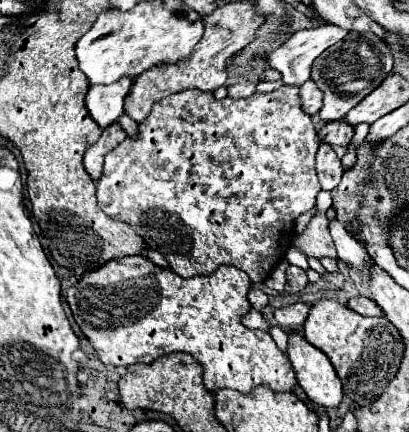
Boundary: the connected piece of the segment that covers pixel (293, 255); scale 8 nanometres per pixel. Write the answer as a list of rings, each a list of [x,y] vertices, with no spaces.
[[[291,246],[289,250],[287,250],[287,254],[285,254],[285,258],[287,258],[287,262],[289,264],[293,264],[293,266],[297,266],[297,268],[301,268],[301,270],[309,270],[309,264],[307,264],[307,258],[301,254],[301,250],[297,250],[295,246]]]

